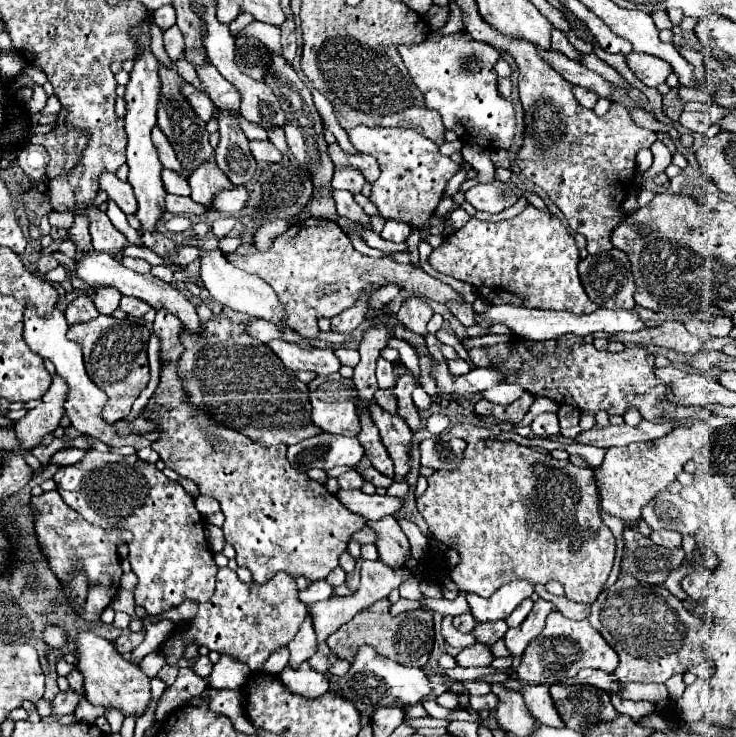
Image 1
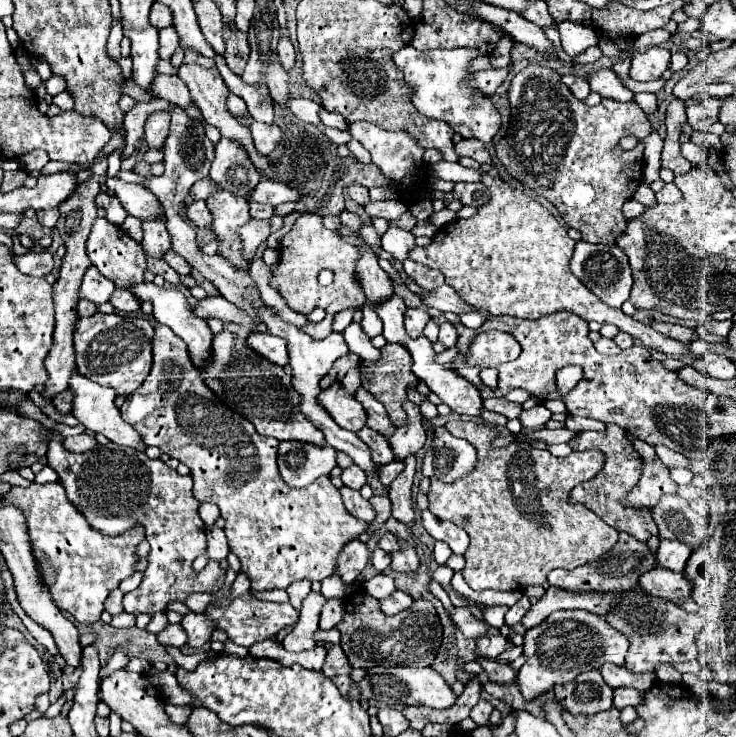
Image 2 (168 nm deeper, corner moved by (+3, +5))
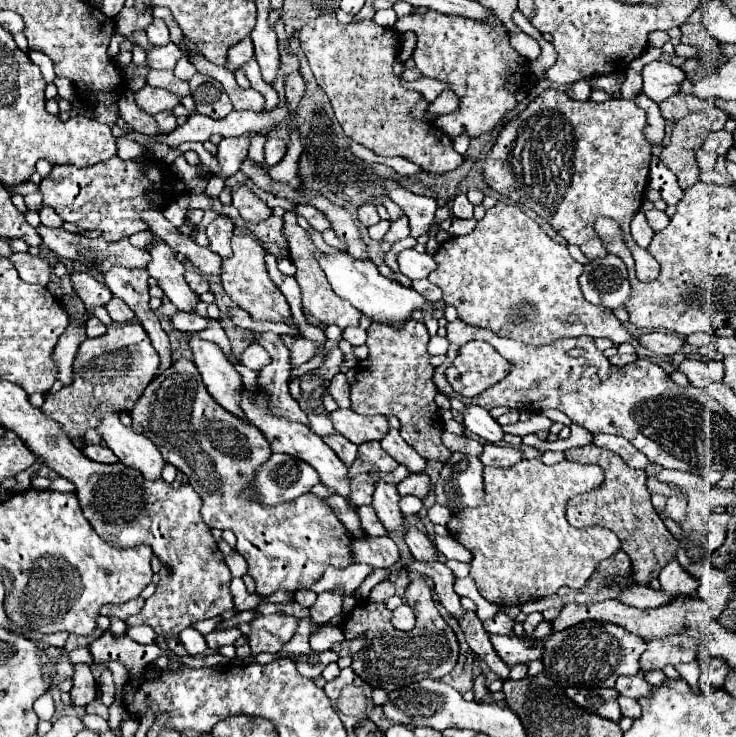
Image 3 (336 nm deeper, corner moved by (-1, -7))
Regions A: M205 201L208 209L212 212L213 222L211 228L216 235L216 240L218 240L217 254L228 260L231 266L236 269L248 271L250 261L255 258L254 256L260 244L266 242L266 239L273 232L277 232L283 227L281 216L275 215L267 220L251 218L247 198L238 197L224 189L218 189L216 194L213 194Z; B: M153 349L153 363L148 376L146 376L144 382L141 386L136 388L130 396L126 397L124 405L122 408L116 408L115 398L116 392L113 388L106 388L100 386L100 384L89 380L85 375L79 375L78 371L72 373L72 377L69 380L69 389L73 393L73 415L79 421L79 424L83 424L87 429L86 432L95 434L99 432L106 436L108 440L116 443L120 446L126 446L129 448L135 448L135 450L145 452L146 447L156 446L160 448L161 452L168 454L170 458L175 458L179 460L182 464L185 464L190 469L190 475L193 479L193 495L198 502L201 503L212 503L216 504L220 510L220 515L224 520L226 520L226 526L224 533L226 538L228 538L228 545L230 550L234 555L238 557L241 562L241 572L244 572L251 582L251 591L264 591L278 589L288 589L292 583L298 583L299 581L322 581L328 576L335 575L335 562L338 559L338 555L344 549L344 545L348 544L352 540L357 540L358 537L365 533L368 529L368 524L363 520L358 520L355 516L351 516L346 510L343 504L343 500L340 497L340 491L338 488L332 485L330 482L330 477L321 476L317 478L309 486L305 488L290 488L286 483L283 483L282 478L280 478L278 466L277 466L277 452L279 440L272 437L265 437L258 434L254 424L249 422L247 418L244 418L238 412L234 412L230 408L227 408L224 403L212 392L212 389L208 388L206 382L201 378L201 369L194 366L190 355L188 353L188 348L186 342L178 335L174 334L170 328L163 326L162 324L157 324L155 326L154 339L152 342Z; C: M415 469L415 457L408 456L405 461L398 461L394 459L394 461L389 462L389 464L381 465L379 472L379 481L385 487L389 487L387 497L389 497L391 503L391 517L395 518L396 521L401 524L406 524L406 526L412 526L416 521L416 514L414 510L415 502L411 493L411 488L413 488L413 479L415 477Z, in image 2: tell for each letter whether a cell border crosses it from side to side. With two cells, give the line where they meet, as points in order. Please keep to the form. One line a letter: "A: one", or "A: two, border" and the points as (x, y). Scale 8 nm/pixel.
A: two, border (251, 219), (238, 229), (242, 254), (249, 261)
B: two, border (120, 409), (121, 417), (133, 425), (147, 445)
C: two, border (404, 461), (403, 469), (391, 481), (389, 487)

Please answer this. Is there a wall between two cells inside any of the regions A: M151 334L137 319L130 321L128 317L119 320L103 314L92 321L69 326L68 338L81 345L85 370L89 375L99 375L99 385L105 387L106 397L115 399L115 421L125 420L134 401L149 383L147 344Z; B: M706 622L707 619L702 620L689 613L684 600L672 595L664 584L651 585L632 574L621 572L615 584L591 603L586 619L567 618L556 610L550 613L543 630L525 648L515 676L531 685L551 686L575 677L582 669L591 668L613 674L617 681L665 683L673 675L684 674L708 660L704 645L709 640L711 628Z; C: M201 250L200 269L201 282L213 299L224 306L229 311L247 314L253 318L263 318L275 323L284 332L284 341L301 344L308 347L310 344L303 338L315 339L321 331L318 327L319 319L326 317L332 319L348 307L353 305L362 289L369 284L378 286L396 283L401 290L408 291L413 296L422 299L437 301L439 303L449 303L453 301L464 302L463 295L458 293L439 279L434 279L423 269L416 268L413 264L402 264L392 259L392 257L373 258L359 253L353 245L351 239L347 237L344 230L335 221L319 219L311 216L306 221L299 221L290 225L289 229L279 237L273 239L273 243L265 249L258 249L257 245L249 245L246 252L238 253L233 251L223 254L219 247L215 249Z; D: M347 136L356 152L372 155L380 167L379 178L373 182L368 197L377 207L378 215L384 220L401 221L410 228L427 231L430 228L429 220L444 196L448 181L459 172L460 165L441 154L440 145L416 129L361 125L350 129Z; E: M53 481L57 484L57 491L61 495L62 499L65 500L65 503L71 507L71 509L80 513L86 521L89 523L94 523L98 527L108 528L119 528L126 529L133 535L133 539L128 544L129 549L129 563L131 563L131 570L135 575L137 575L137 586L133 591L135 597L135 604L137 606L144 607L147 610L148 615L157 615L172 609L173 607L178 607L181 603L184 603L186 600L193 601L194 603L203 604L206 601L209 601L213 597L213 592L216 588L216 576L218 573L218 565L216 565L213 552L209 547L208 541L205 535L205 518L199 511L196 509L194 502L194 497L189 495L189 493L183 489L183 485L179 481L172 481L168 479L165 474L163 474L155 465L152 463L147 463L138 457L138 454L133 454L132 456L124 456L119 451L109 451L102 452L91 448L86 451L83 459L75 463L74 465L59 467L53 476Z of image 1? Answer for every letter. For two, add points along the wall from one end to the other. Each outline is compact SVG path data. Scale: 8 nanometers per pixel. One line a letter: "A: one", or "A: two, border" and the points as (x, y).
A: one
B: two, border (587, 618), (588, 622), (617, 655), (618, 662), (613, 673)
C: two, border (225, 254), (230, 262), (260, 276), (272, 288), (284, 313), (281, 319), (302, 338)
D: one
E: one

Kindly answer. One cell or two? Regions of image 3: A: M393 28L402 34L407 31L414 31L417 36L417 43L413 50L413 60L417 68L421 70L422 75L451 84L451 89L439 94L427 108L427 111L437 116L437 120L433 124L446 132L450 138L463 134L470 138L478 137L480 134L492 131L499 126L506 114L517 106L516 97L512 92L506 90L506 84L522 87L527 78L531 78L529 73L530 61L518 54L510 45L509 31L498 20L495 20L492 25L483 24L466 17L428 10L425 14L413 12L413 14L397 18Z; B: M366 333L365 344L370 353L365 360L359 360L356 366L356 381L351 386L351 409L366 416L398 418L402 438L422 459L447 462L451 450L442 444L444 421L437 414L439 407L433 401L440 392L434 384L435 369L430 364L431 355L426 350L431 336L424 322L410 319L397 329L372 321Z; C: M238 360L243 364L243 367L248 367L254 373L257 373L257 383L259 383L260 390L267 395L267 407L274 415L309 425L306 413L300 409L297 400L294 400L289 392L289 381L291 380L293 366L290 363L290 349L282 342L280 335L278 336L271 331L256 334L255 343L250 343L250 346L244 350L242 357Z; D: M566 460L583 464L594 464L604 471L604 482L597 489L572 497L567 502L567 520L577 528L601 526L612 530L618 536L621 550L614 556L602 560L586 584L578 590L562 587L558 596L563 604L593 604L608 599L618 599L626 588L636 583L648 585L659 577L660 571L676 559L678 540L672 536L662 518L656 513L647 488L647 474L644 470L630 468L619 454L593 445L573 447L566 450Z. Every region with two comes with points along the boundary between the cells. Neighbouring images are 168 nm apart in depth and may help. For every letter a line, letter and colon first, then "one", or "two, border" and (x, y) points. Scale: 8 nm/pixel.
A: two, border (451, 88), (460, 100), (459, 106), (437, 117)
B: one
C: two, border (255, 343), (257, 342), (271, 358), (257, 373)
D: two, border (621, 548), (629, 557), (632, 577), (637, 582)

